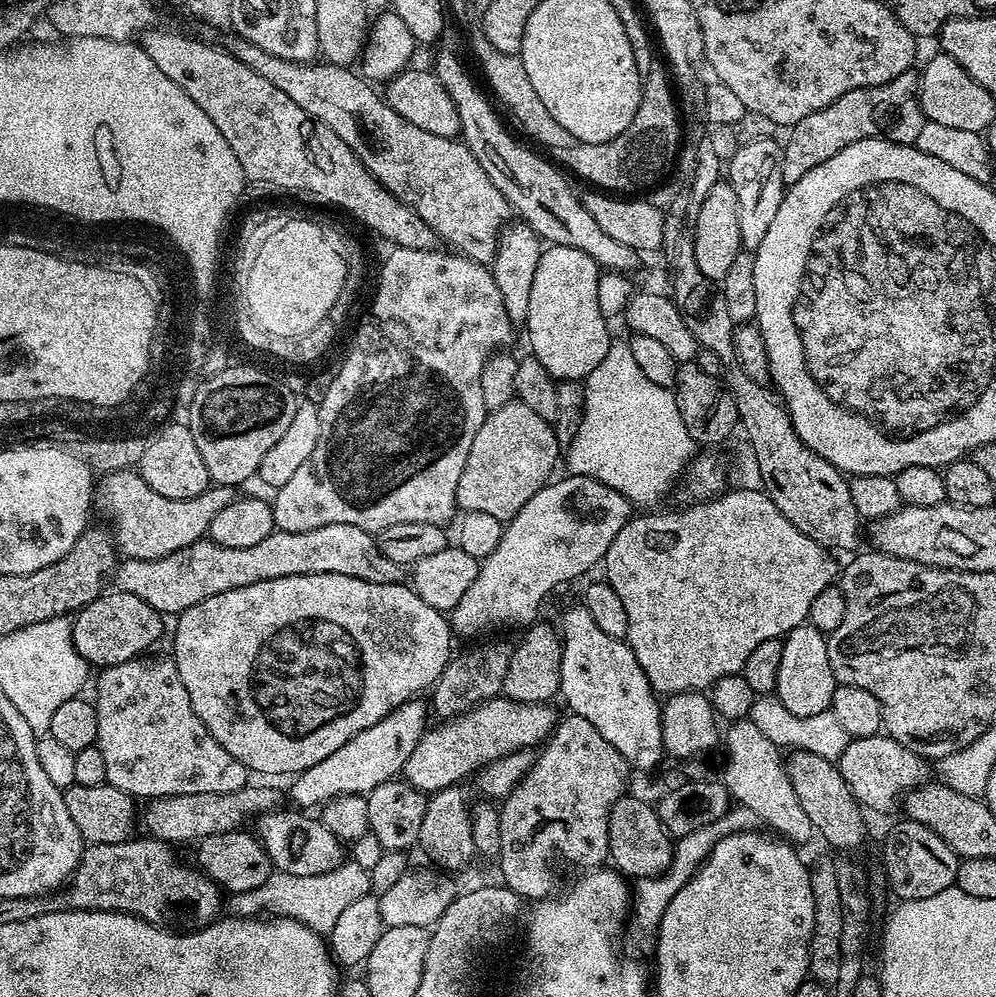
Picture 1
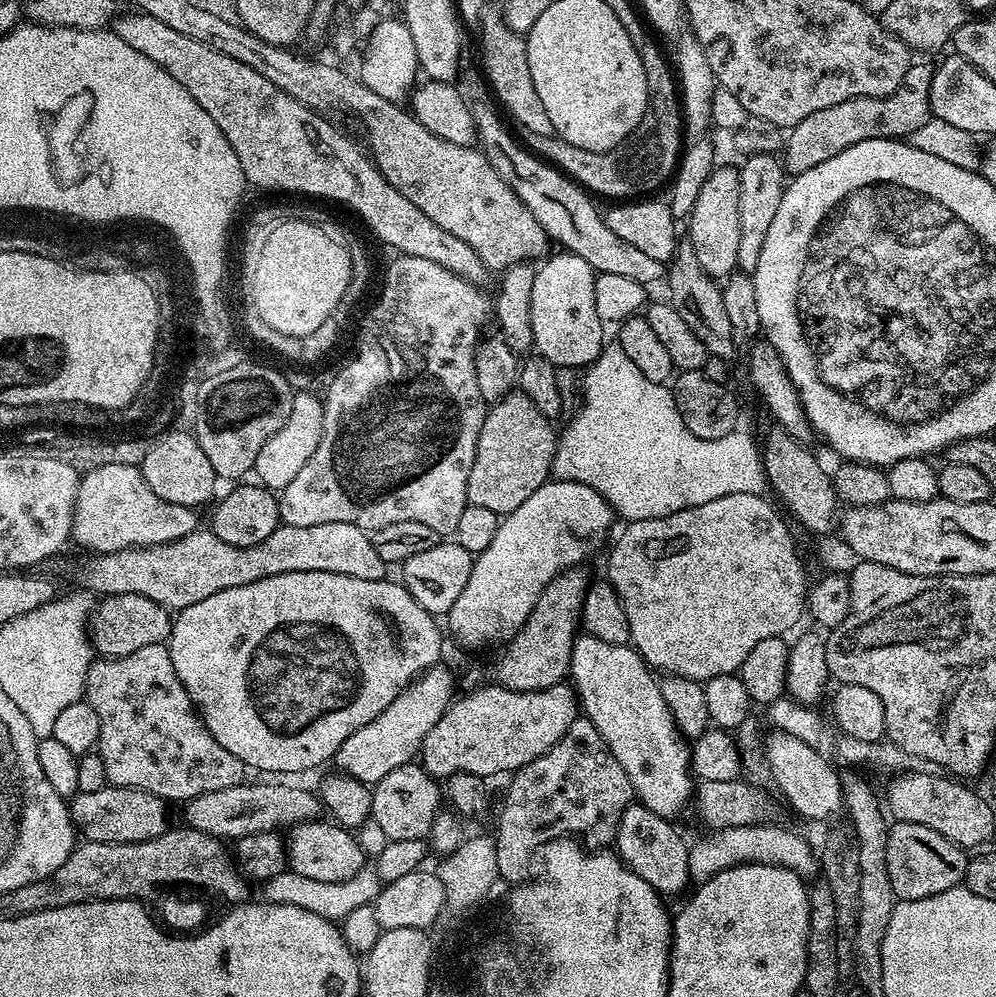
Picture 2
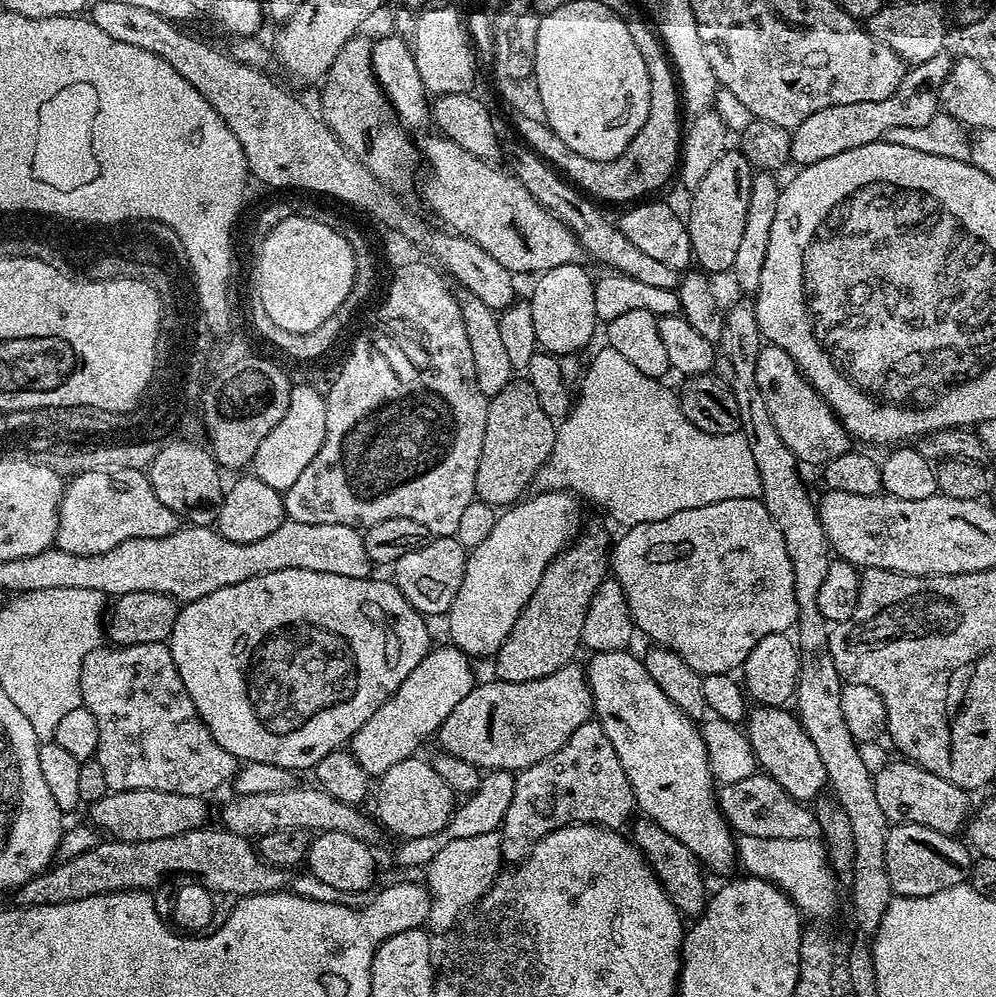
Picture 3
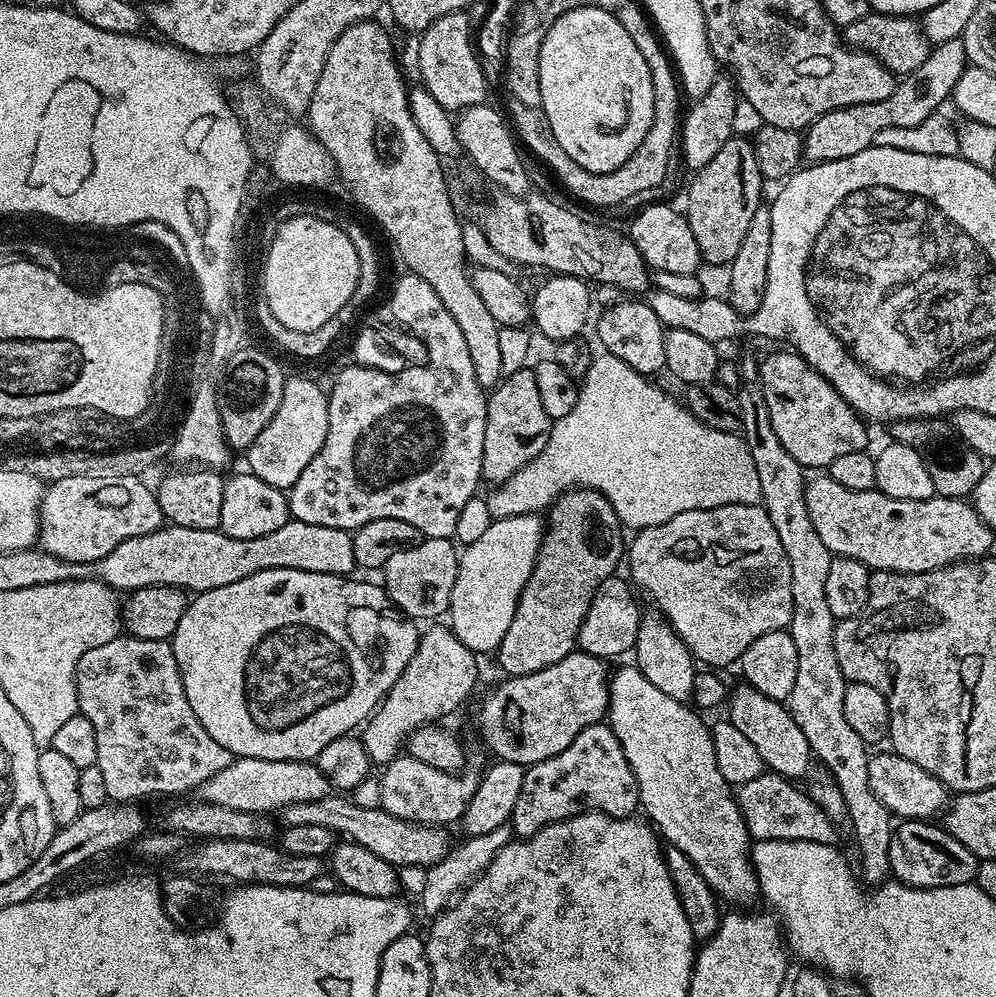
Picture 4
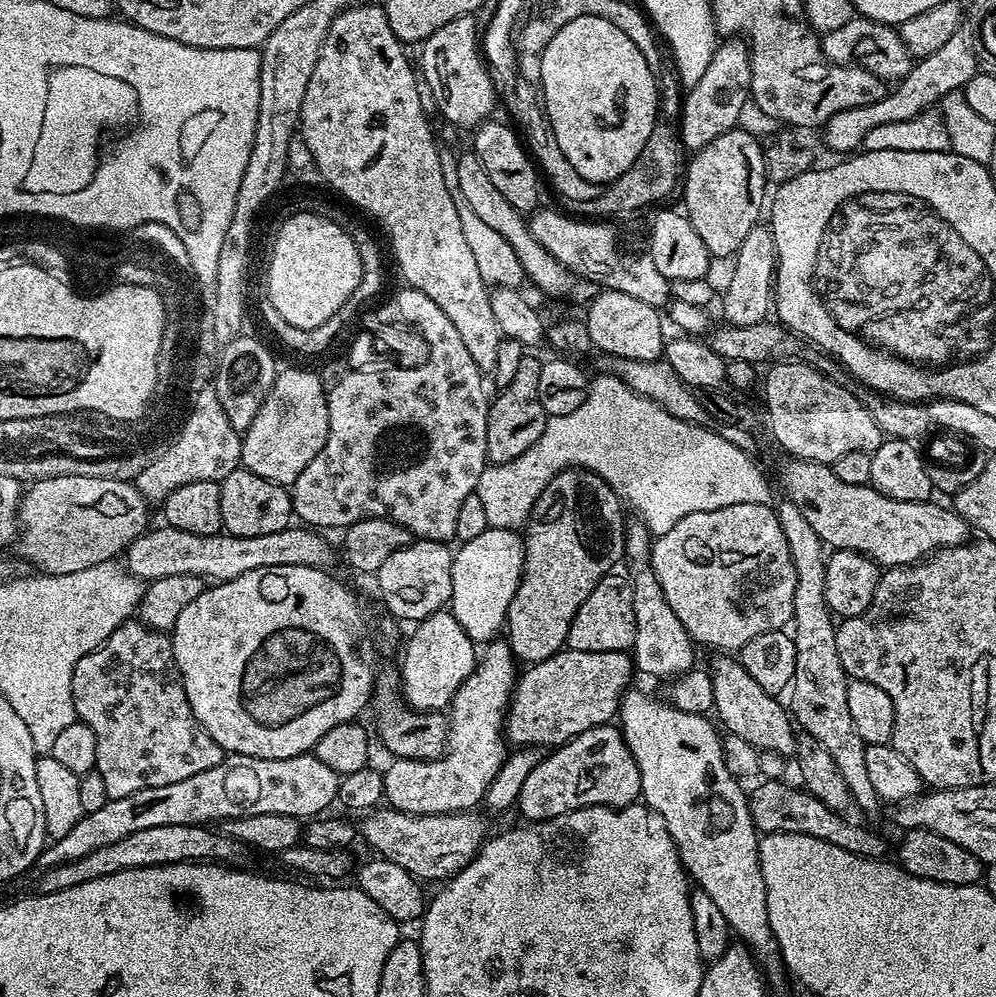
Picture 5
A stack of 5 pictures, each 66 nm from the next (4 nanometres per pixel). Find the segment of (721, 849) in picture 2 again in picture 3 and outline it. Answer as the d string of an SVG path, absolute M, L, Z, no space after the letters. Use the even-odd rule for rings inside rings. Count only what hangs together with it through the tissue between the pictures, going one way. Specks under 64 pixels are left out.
M750 838L738 840L738 864L747 875L771 880L795 902L805 917L828 916L836 908L838 879L828 864L825 846L819 839Z

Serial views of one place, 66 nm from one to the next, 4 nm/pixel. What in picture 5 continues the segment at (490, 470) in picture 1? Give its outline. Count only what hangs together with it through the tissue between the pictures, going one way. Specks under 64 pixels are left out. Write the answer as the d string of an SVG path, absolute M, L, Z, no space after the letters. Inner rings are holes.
M525 354L514 378L510 378L508 385L495 393L497 396L491 397L486 422L486 450L493 464L519 460L522 454L532 452L535 444L537 447L543 441L544 431L550 427L550 417L538 398L540 366L539 359L535 360L532 354Z

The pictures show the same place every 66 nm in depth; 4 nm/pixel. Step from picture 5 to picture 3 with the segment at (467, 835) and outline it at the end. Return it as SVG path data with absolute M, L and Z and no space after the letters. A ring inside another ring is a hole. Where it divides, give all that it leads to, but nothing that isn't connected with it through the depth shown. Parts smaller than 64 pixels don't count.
M293 786L286 790L278 790L274 794L233 795L233 800L221 810L219 823L227 828L229 832L249 838L259 838L270 834L274 830L302 830L309 834L319 834L321 832L350 834L350 838L358 838L365 842L372 842L372 839L376 836L376 828L378 829L378 824L375 819L369 816L368 820L367 814L360 812L364 810L361 810L353 804L338 802L338 798L326 794L323 788L319 786L311 787L299 788L299 786Z

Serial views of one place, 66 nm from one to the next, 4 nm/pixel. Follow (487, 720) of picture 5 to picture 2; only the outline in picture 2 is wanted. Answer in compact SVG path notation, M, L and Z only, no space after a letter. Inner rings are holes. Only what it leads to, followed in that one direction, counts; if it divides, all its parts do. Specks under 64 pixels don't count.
M413 762L398 766L398 770L390 770L386 778L374 785L371 818L382 826L388 841L427 837L434 818L442 810L442 788L436 784L439 783L429 776L419 763Z

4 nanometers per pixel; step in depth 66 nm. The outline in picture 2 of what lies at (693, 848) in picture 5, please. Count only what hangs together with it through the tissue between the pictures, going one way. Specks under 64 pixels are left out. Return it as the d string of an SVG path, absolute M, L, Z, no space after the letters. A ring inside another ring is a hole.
M587 634L577 635L572 647L570 680L576 689L583 715L594 722L606 746L610 746L610 754L614 754L622 770L626 770L626 778L630 778L635 799L654 810L654 814L669 818L676 818L687 804L689 807L694 796L690 744L680 735L680 729L666 706L666 698L662 698L657 677L639 652L628 644L611 644Z

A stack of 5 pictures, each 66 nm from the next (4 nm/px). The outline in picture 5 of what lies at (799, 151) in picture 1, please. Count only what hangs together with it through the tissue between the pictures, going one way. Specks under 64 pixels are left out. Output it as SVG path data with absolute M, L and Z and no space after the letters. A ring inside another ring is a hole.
M961 26L939 50L934 54L919 57L913 63L911 70L903 80L895 85L896 88L889 91L878 102L870 106L858 106L854 110L844 110L842 114L834 114L822 126L822 144L832 152L844 152L840 154L852 154L863 145L864 138L874 126L884 126L886 122L906 122L906 118L915 116L917 112L923 112L939 105L944 96L951 92L964 89L966 82L974 78L978 71L976 65L976 50L978 52L978 40L968 26Z

